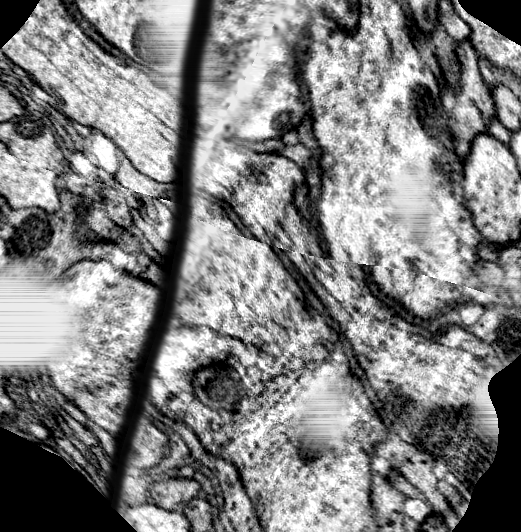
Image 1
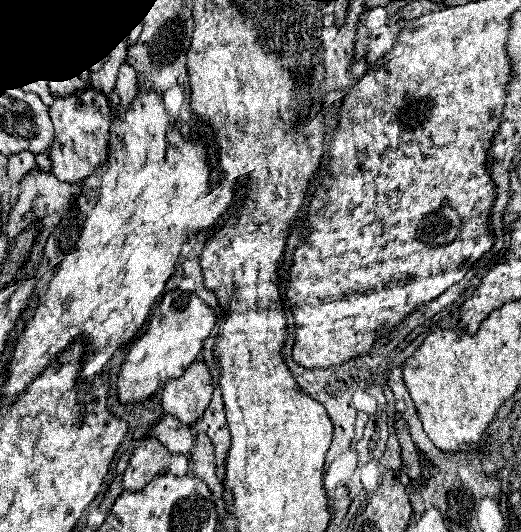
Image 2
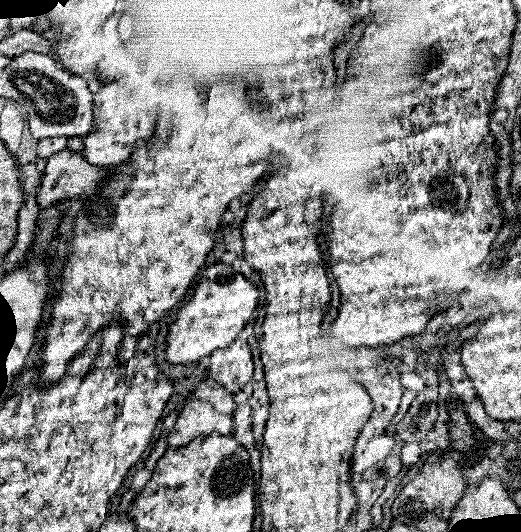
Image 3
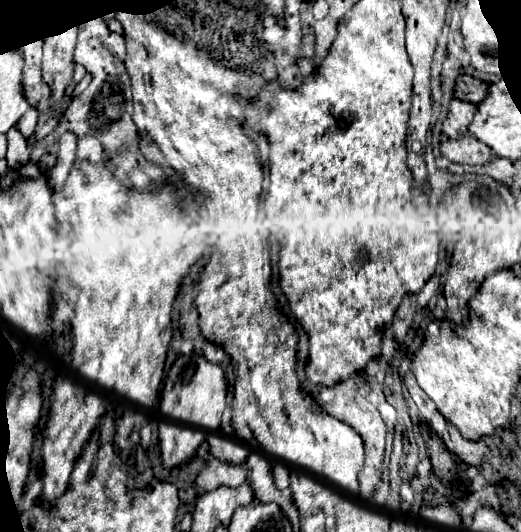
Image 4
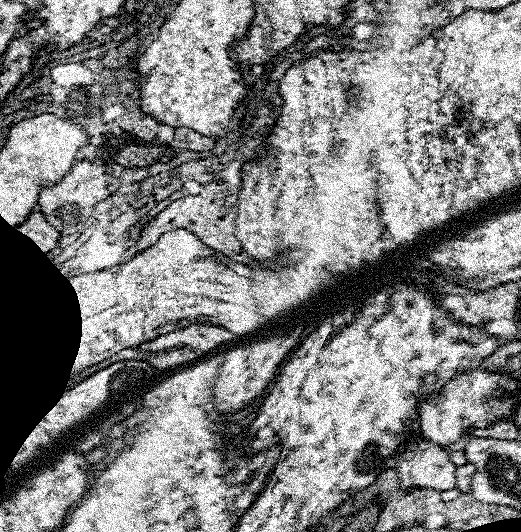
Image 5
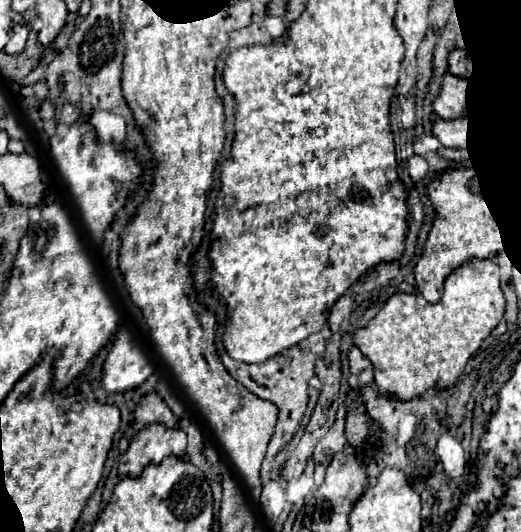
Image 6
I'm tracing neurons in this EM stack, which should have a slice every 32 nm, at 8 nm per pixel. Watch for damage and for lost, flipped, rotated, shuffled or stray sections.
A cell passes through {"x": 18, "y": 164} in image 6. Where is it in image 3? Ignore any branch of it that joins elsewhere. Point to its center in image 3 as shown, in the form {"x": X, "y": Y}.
{"x": 69, "y": 175}

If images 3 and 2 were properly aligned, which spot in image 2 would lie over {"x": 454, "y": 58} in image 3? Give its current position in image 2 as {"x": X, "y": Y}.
{"x": 444, "y": 110}

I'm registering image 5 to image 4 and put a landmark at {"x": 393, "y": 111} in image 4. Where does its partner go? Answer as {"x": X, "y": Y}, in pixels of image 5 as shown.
{"x": 442, "y": 47}

